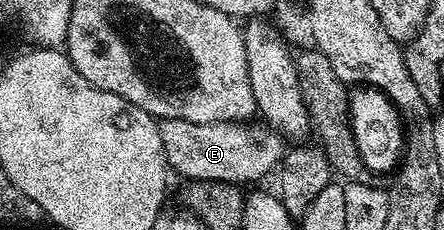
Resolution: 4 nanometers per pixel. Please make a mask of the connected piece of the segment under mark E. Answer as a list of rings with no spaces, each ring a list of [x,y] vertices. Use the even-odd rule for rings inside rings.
[[[166,117],[160,121],[158,128],[170,169],[190,181],[225,182],[245,186],[247,182],[261,179],[272,169],[274,171],[285,153],[285,142],[280,133],[258,134],[255,129],[238,121],[207,124]]]

